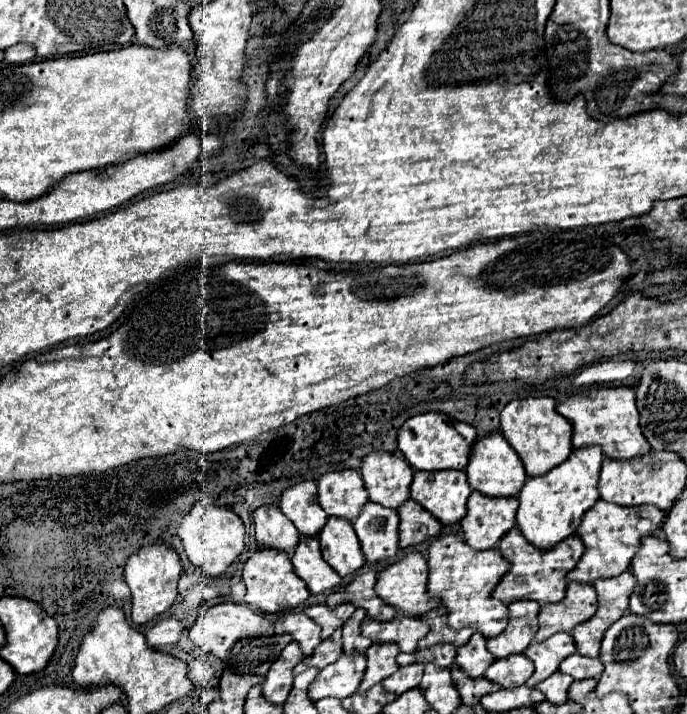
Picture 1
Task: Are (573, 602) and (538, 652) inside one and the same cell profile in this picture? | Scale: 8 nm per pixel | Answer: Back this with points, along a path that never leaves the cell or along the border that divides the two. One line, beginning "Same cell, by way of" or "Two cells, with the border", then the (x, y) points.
Two cells, with the border (533, 642), (546, 641), (546, 639), (551, 638), (552, 635), (559, 634), (559, 632), (571, 632)

